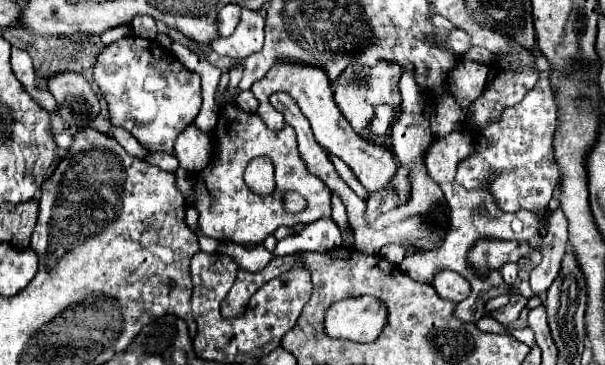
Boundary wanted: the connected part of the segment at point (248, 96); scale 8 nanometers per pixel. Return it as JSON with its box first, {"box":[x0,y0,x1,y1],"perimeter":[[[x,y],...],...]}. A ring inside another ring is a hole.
{"box":[236,91,258,111],"perimeter":[[[242,91],[238,97],[236,97],[236,105],[238,109],[242,111],[256,111],[258,109],[258,99],[254,99],[254,95],[250,91]]]}

